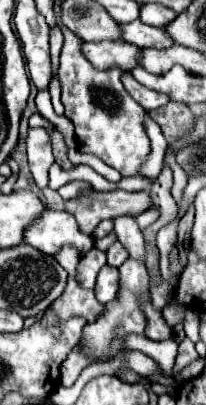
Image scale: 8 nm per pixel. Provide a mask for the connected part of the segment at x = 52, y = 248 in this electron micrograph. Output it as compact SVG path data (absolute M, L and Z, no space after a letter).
M44 210L42 216L24 232L24 242L44 254L56 254L64 244L74 246L80 256L94 248L94 236L80 232L76 218L68 212Z

